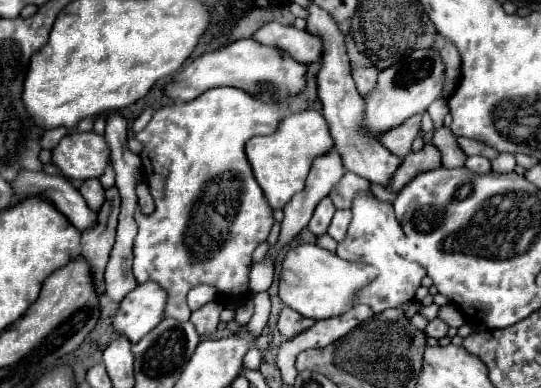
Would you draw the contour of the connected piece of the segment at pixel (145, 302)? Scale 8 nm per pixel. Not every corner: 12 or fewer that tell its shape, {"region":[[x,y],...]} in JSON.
{"region":[[138,285],[112,325],[136,343],[162,321],[166,291]]}

